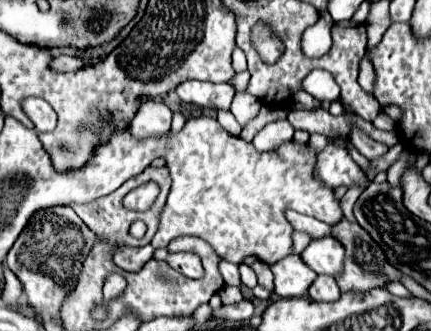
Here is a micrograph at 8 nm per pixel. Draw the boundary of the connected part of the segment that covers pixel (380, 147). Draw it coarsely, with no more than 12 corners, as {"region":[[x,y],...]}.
{"region":[[351,129],[349,139],[363,157],[375,159],[387,153],[383,143],[367,133]]}

